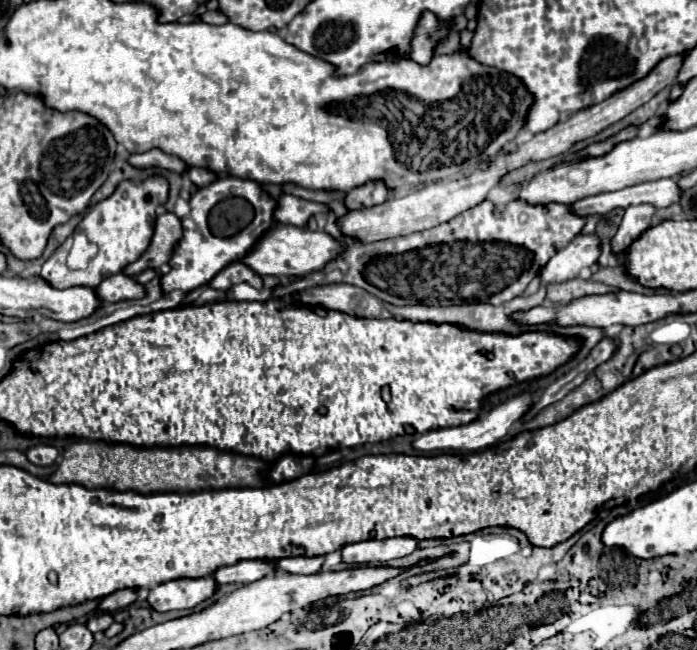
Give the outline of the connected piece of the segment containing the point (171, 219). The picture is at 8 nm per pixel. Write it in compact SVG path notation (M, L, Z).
M163 214L157 218L157 230L153 234L153 240L149 248L143 252L143 256L135 262L131 262L123 272L127 276L137 276L145 272L147 268L157 270L161 264L169 262L175 242L181 238L181 220L175 214Z

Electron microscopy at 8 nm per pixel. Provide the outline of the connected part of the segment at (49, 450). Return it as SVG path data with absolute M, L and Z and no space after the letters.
M37 444L37 446L29 448L29 450L25 450L27 460L33 462L33 464L37 464L37 466L49 466L49 464L53 464L55 458L57 458L57 454L59 454L57 448L49 446L49 444Z

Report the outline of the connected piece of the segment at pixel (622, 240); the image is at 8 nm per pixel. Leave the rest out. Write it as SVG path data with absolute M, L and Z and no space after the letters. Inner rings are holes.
M637 204L637 206L629 206L625 210L623 222L615 234L615 238L611 240L611 252L613 256L621 258L623 252L627 250L627 246L643 232L649 228L651 224L651 216L655 214L655 206L653 204Z

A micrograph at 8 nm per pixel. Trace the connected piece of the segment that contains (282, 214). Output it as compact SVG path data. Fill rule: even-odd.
M281 194L277 198L277 204L279 204L279 208L275 208L275 222L299 226L299 228L307 226L309 218L313 218L317 214L329 214L331 212L327 204L297 198L293 194Z

